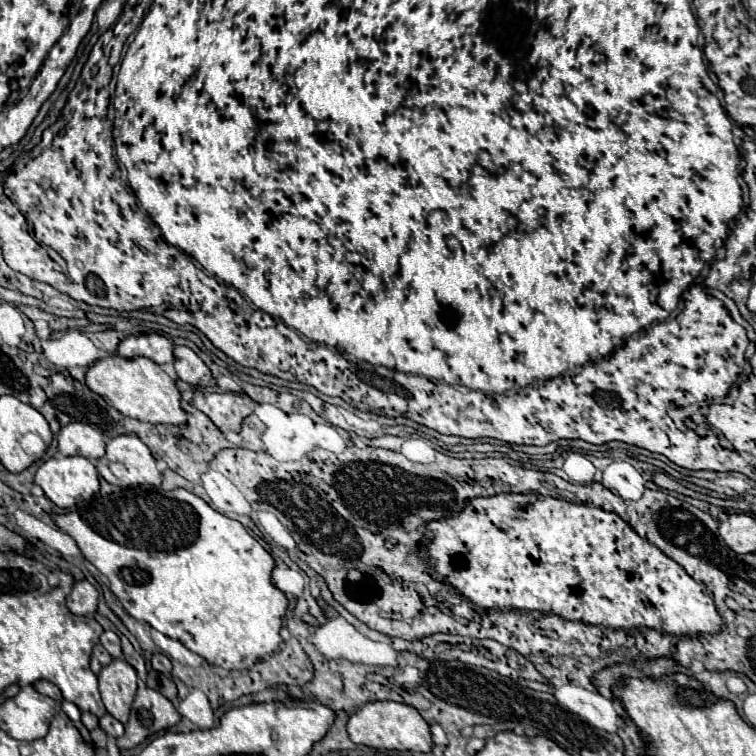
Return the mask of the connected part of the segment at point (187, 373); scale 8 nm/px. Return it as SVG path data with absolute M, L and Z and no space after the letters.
M175 346L175 370L177 376L191 384L191 386L209 386L213 382L211 370L205 366L205 362L187 346Z

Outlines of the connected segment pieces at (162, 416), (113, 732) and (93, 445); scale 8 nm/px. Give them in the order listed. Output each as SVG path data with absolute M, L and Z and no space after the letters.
M109 356L97 360L87 370L87 386L93 392L101 394L107 400L107 404L111 404L129 418L143 420L149 424L187 424L187 412L181 408L181 392L175 380L149 358L139 356L133 360L125 360L119 356Z
M105 714L99 718L99 726L113 738L119 738L123 736L123 724L119 720L115 720L111 714Z
M81 422L63 426L57 440L59 440L59 452L63 456L85 456L89 460L101 458L107 446L101 430Z

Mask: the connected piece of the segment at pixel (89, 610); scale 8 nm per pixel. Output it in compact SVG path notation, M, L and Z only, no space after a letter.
M79 580L71 594L67 596L67 608L77 614L77 616L87 616L87 614L95 614L97 612L97 604L99 604L99 592L97 588L87 582L87 580Z

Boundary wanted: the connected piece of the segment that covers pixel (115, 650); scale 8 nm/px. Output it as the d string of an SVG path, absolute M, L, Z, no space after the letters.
M103 632L101 636L101 644L105 646L105 650L113 656L113 658L121 658L123 652L121 652L121 640L115 632Z

